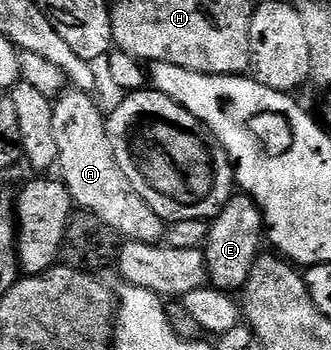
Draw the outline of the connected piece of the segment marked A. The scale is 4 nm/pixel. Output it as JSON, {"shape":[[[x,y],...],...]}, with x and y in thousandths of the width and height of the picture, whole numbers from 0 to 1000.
{"shape":[[[215,251],[160,291],[157,386],[169,386],[175,434],[172,491],[181,514],[205,534],[211,566],[239,600],[287,609],[305,631],[326,637],[360,680],[420,689],[450,700],[480,697],[498,680],[505,646],[489,620],[411,557],[387,523],[375,489],[338,443],[338,409],[320,371],[323,326],[308,323],[287,280],[269,266]]]}

